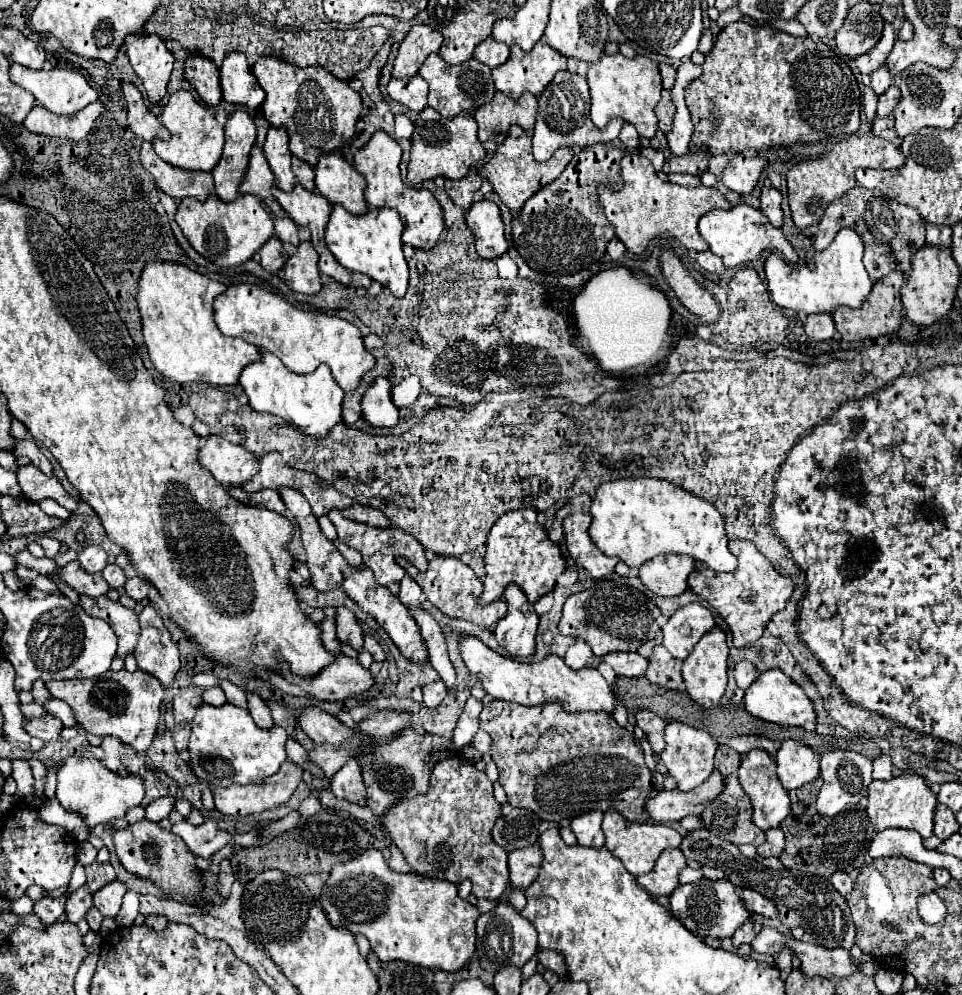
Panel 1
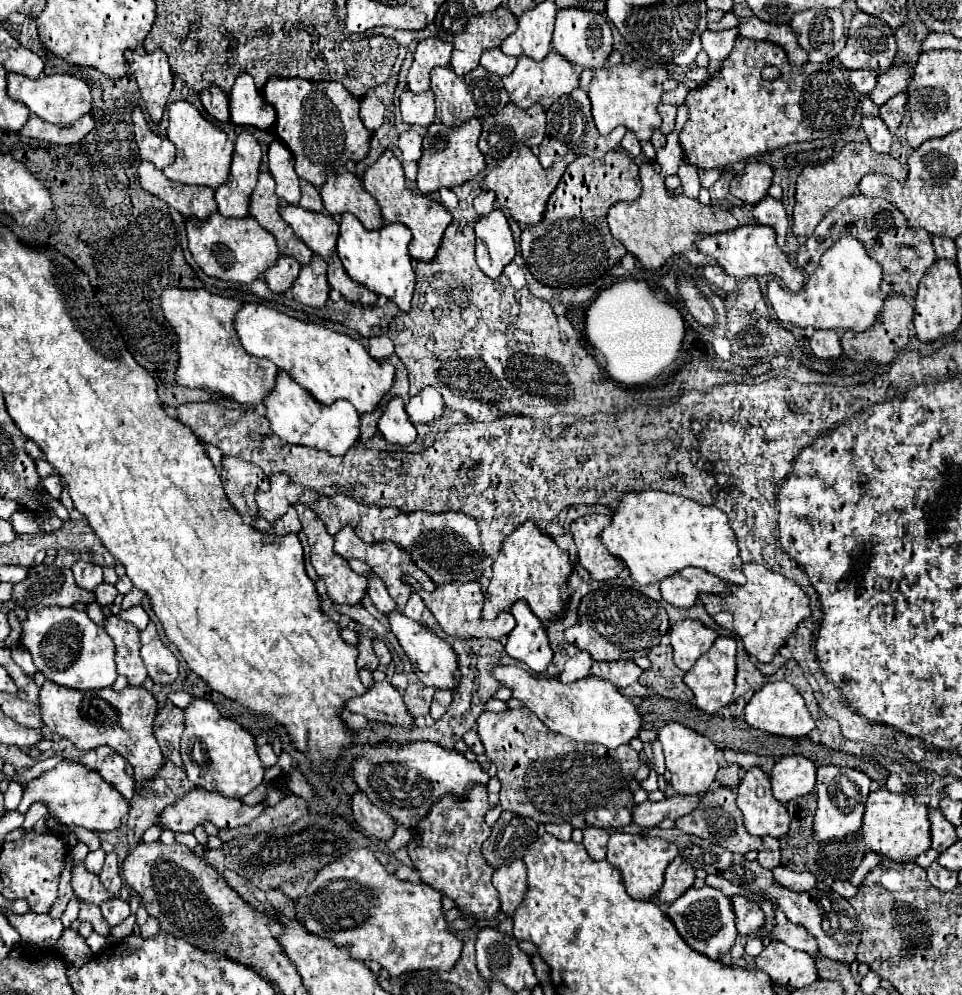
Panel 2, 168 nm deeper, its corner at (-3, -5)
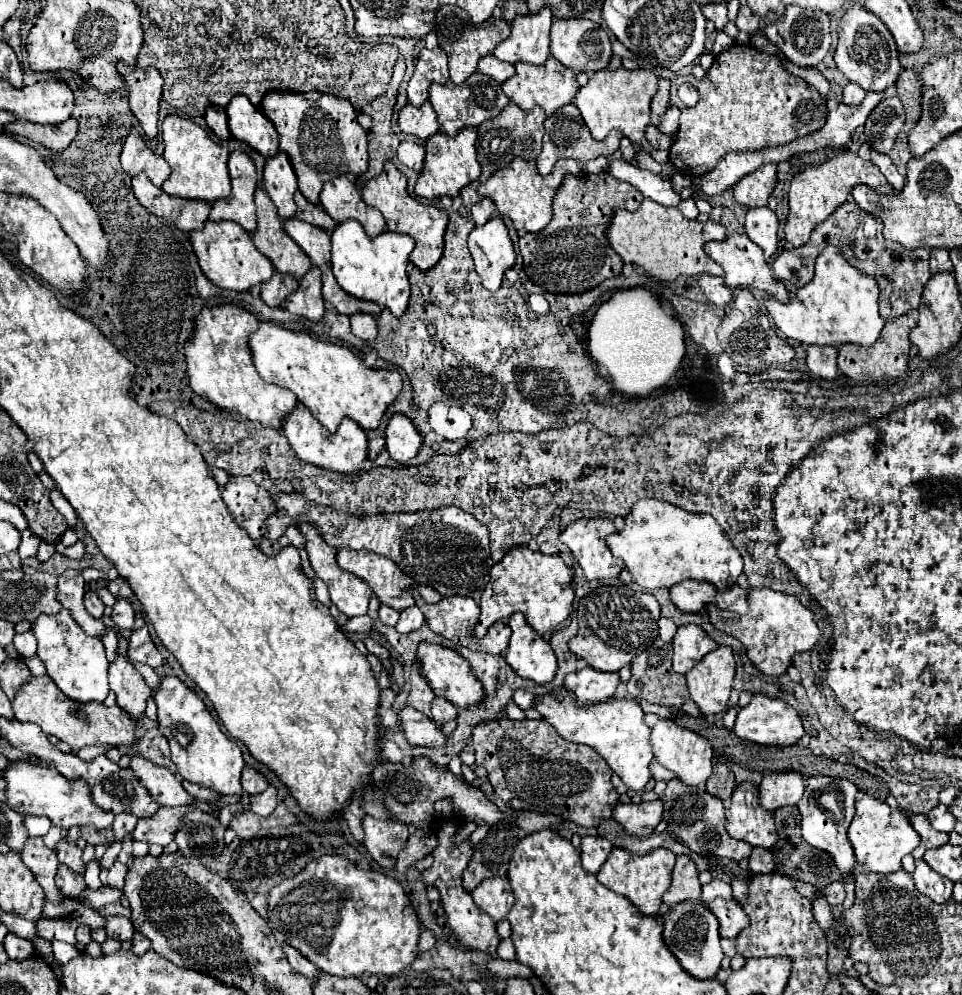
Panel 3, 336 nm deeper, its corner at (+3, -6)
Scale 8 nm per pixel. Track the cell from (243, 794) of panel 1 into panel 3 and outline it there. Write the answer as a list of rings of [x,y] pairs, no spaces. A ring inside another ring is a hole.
[[[190,803],[190,805],[182,805],[182,807],[158,807],[158,811],[148,817],[148,819],[140,819],[136,823],[136,829],[132,831],[132,837],[138,841],[146,841],[146,843],[156,843],[166,847],[168,843],[174,841],[174,835],[178,833],[178,829],[184,825],[184,815],[188,815],[190,811],[206,811],[208,815],[218,813],[218,807],[212,803]]]

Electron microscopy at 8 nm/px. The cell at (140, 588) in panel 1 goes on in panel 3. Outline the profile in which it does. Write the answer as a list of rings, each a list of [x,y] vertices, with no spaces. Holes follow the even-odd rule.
[[[118,599],[116,605],[114,605],[114,611],[112,611],[112,621],[122,627],[122,629],[132,629],[134,625],[134,611],[132,611],[132,605],[128,599]]]

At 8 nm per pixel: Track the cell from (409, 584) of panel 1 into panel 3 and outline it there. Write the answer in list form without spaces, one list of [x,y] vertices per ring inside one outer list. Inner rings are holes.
[[[414,605],[414,607],[408,607],[408,609],[402,609],[402,611],[400,611],[400,619],[398,619],[398,623],[396,623],[396,629],[398,629],[400,633],[412,633],[412,631],[416,631],[422,623],[424,623],[424,615],[422,615],[420,607]]]

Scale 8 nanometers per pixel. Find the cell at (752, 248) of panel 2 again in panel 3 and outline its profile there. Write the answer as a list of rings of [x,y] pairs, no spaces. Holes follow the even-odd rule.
[[[734,233],[734,235],[730,235],[724,241],[710,241],[710,243],[706,243],[704,251],[706,251],[706,255],[710,259],[714,259],[724,269],[724,281],[726,281],[726,285],[730,285],[730,287],[756,287],[756,289],[762,289],[762,291],[774,295],[782,303],[788,303],[790,297],[788,297],[786,285],[782,281],[774,279],[774,275],[772,275],[772,271],[768,267],[768,261],[764,259],[762,249],[756,243],[752,243],[748,239],[748,235]]]

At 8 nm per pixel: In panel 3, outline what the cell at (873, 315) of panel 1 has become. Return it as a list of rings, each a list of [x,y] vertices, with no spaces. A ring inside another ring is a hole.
[[[900,315],[894,319],[888,319],[882,335],[878,341],[870,347],[862,347],[856,343],[844,343],[838,349],[838,367],[842,369],[844,375],[848,375],[854,381],[878,381],[878,379],[896,379],[904,375],[906,363],[908,363],[908,353],[910,353],[910,341],[908,333],[914,327],[916,319],[912,315]]]

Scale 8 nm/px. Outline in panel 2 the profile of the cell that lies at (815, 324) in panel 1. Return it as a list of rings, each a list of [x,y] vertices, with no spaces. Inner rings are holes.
[[[816,330],[814,336],[810,338],[810,348],[820,360],[832,360],[840,358],[842,348],[840,348],[840,338],[838,332],[834,330]]]

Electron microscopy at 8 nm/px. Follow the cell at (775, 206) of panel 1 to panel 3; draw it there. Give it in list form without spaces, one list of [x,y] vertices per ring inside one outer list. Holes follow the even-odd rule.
[[[770,207],[748,209],[746,213],[746,235],[762,247],[766,259],[770,259],[778,249],[778,217]]]

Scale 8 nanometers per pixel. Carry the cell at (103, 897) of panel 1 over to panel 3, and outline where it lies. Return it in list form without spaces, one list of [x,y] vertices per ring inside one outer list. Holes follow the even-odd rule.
[[[112,915],[112,917],[104,917],[106,921],[106,933],[108,937],[112,939],[118,939],[118,941],[126,941],[126,939],[132,939],[132,933],[134,933],[134,927],[130,923],[130,919],[122,917],[122,915]]]

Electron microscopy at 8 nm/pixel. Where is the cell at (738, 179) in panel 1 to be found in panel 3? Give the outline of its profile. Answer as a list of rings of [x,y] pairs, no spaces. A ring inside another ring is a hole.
[[[762,165],[758,167],[758,171],[752,171],[750,175],[744,175],[734,187],[734,199],[740,203],[740,205],[746,205],[746,207],[764,207],[768,203],[768,197],[772,195],[776,187],[776,165]]]

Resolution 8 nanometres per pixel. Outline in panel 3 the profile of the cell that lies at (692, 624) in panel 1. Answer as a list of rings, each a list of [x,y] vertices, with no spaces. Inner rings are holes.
[[[682,625],[678,627],[674,639],[674,657],[672,665],[676,673],[688,673],[708,651],[714,651],[718,645],[704,633],[698,625]]]

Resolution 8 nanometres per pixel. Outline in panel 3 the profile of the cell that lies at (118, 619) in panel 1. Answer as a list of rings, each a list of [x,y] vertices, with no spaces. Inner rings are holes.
[[[118,639],[118,651],[116,659],[110,663],[108,679],[110,679],[110,689],[116,693],[116,703],[134,719],[140,719],[144,715],[146,701],[152,695],[152,689],[128,661],[126,639]]]

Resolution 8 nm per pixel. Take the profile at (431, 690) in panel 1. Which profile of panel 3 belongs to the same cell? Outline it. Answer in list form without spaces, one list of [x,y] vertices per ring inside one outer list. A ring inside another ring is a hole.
[[[436,697],[432,701],[432,719],[438,723],[438,725],[444,725],[448,721],[452,721],[456,715],[456,709],[450,701],[442,699],[442,697]]]

